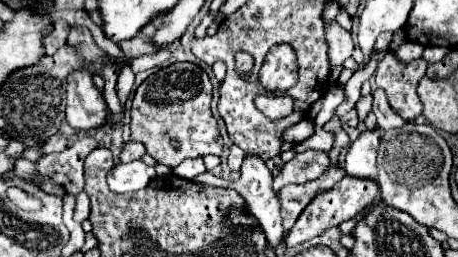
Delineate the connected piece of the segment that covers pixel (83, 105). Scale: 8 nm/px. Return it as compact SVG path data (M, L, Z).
M73 71L67 75L65 119L75 131L103 129L107 123L103 93L95 87L93 77L85 71Z

